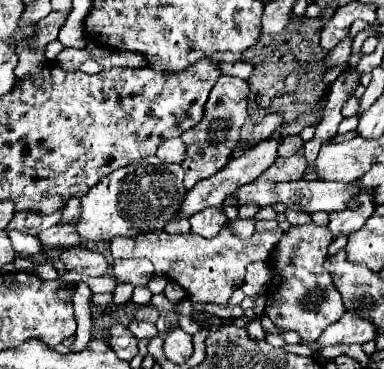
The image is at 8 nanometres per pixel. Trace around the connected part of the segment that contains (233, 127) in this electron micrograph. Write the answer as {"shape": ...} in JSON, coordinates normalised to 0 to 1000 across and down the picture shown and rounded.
{"shape":[[[578,206],[568,211],[563,233],[552,238],[542,276],[531,287],[531,320],[500,341],[500,352],[484,352],[474,363],[474,379],[484,385],[484,434],[474,439],[474,455],[484,466],[479,482],[479,509],[500,515],[500,504],[510,504],[510,493],[563,472],[568,461],[578,461],[594,434],[604,428],[604,417],[620,407],[625,396],[625,347],[641,331],[646,314],[646,222],[609,211],[609,206]]]}

